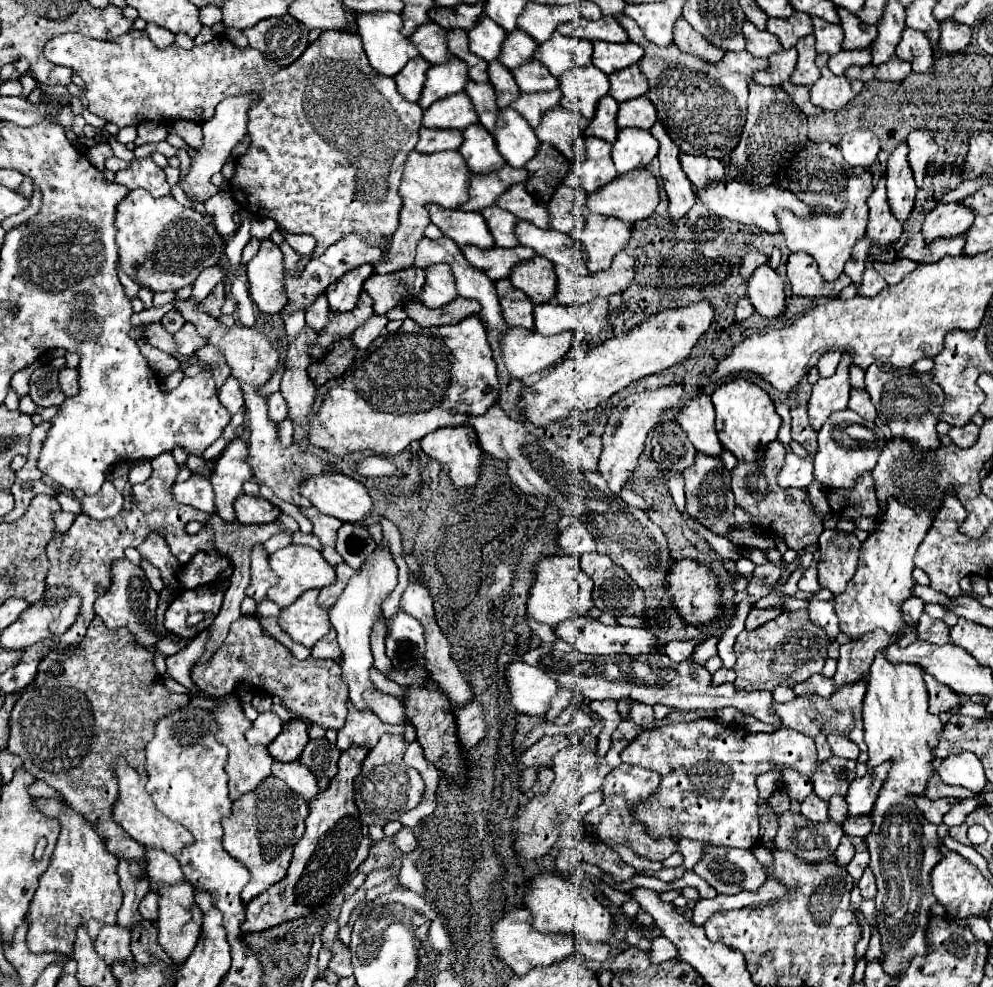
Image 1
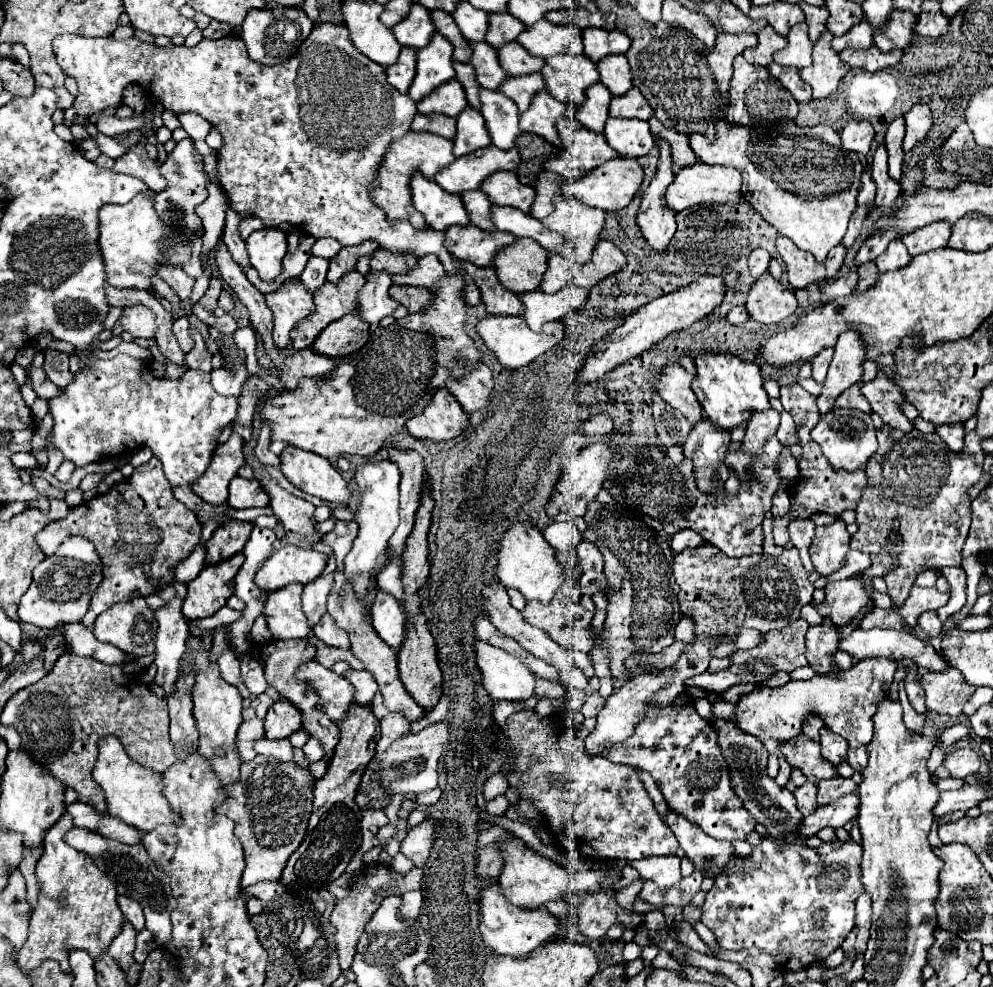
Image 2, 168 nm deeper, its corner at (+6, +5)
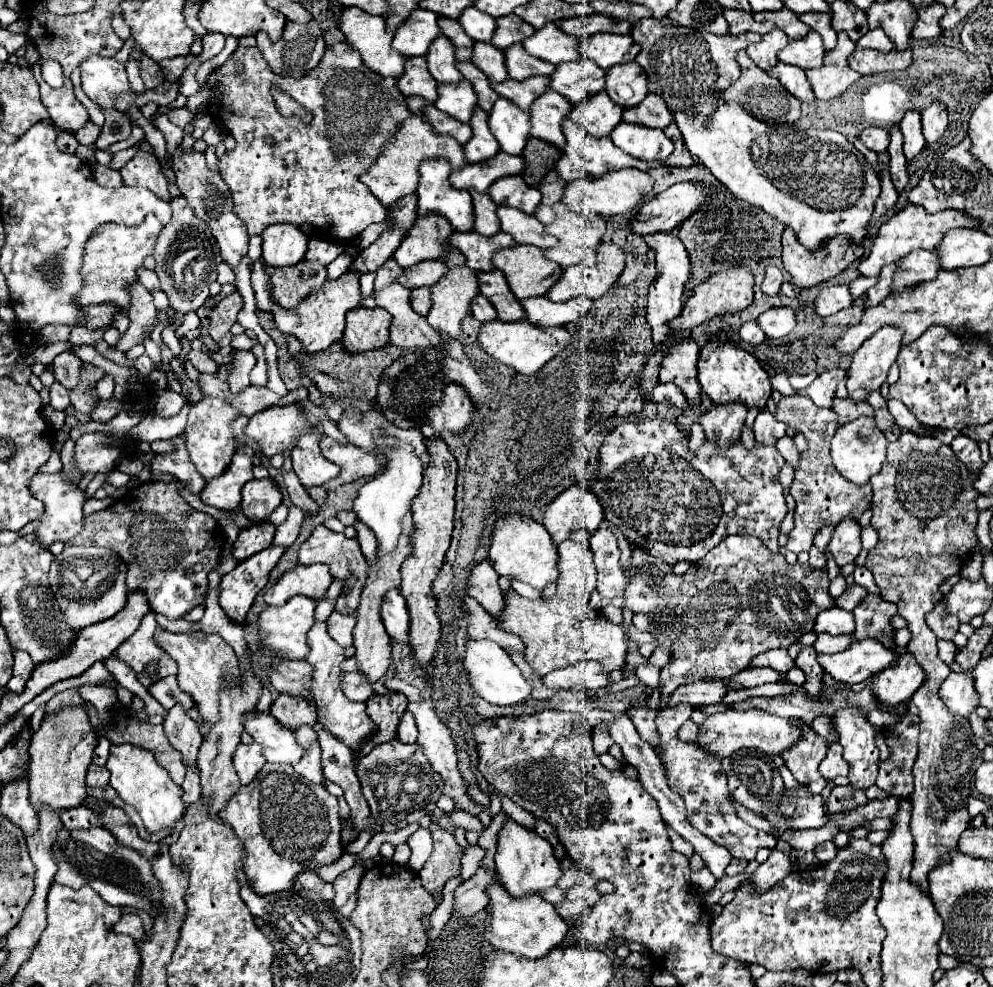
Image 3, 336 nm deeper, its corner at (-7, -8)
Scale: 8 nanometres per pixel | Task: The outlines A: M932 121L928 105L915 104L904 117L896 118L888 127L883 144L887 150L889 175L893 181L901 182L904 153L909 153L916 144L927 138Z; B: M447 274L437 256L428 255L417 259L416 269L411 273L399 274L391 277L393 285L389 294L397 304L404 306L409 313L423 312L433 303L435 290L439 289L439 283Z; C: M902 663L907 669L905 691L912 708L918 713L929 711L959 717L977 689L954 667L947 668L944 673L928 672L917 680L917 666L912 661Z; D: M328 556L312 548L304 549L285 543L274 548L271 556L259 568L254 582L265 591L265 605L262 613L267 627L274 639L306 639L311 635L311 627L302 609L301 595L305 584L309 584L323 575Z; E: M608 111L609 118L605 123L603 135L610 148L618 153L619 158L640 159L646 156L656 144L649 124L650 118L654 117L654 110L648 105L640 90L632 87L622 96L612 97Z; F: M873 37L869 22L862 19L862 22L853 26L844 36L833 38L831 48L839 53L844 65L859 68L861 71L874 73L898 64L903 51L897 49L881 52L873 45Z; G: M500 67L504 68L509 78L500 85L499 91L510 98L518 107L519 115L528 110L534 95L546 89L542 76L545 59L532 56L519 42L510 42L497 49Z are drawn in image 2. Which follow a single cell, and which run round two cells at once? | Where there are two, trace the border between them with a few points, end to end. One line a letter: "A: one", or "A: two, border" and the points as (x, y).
A: two, border (903, 117), (904, 134), (901, 143), (903, 153)
B: two, border (393, 285), (411, 285), (416, 288), (428, 289), (433, 294)
C: two, border (918, 680), (924, 695), (927, 710)
D: two, border (303, 585), (298, 582), (292, 582), (282, 588), (265, 593)
E: two, border (609, 117), (637, 118), (648, 121)
F: two, border (872, 45), (866, 49), (856, 50), (847, 48), (839, 53)
G: two, border (540, 73), (528, 73), (522, 76), (509, 77)

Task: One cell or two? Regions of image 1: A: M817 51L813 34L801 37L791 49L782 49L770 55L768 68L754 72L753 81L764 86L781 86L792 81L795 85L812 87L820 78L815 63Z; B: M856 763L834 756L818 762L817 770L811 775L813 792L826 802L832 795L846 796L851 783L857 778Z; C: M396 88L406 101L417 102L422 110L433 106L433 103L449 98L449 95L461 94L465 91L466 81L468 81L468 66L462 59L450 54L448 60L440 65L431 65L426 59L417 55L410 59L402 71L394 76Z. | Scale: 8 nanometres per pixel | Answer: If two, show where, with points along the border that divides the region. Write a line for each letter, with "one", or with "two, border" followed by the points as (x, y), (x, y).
A: two, border (795, 46), (797, 56), (795, 67), (789, 79)
B: one
C: two, border (431, 66), (425, 73), (425, 80), (417, 101)

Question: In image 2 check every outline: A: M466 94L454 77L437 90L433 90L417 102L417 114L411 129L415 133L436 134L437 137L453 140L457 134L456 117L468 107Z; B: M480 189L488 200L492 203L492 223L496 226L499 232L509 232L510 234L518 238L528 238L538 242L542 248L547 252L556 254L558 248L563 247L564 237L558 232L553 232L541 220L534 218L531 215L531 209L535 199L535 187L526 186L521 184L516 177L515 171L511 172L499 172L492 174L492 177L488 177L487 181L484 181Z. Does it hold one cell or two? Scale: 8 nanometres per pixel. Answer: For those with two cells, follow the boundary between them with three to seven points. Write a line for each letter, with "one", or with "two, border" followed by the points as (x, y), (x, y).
A: two, border (417, 113), (442, 113), (455, 119)
B: two, border (493, 205), (507, 205), (530, 214)

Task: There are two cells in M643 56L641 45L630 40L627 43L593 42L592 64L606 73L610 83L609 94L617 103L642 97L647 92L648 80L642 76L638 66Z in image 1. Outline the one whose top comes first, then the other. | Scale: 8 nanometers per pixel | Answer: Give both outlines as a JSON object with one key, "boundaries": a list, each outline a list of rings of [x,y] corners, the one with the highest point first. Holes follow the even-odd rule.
{"boundaries":[[[[601,40],[593,42],[592,64],[600,71],[610,75],[619,69],[638,64],[644,56],[641,45],[628,40],[627,43],[612,43]]],[[[638,64],[629,65],[607,75],[610,83],[609,94],[617,103],[642,97],[649,88],[646,76],[642,76]]]]}

